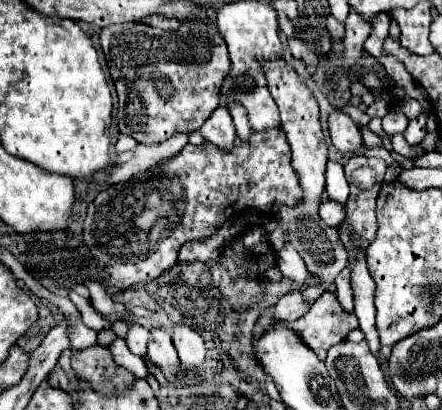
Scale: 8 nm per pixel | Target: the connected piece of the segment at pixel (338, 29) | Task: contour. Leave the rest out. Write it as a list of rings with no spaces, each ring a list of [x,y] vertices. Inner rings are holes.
[[[327,16],[325,28],[327,28],[327,32],[329,32],[329,36],[331,36],[331,38],[343,38],[343,34],[345,34],[343,24],[341,24],[339,20],[335,20],[333,16]]]

